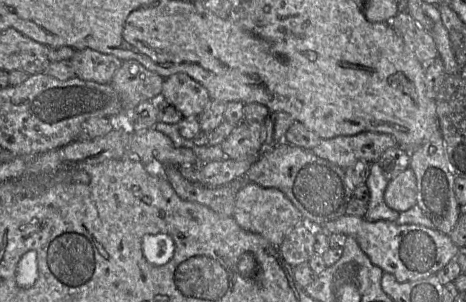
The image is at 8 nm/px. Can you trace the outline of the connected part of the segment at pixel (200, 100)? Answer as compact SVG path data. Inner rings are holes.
M176 73L164 79L159 100L171 104L186 118L199 116L211 98L199 82L185 73Z

